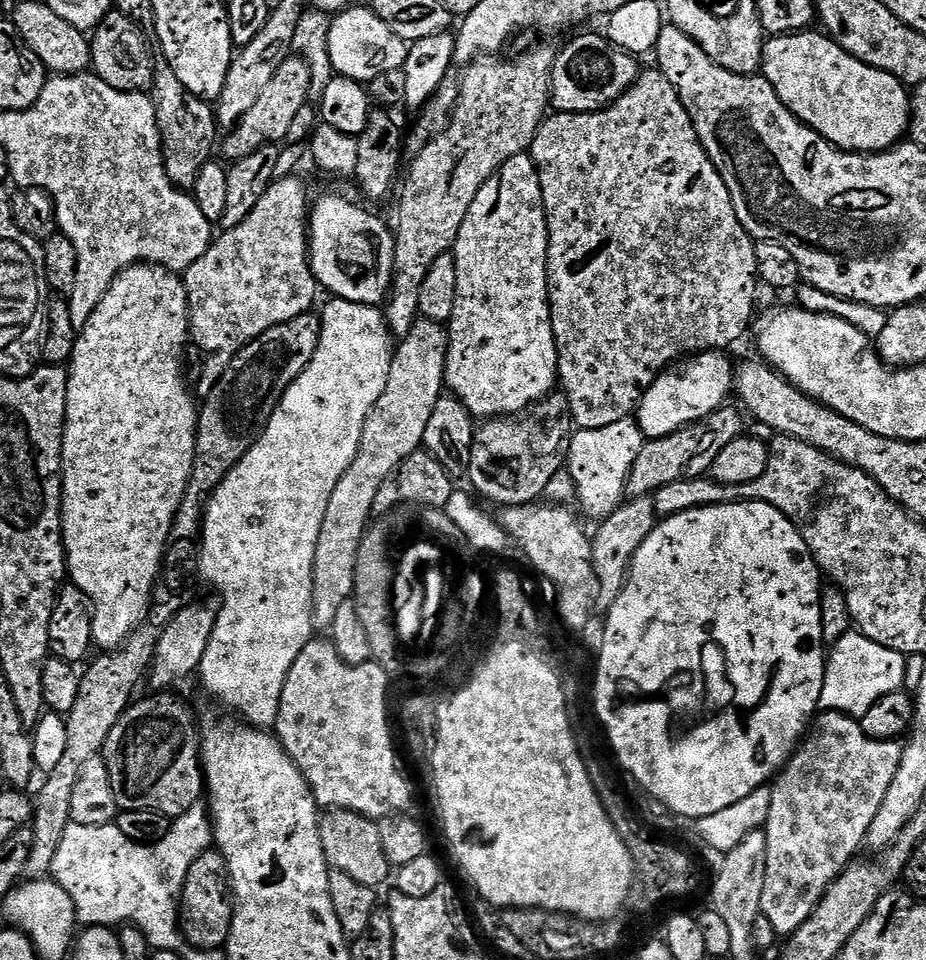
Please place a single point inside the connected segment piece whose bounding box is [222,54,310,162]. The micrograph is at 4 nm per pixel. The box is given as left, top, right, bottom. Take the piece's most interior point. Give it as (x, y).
(268, 122)

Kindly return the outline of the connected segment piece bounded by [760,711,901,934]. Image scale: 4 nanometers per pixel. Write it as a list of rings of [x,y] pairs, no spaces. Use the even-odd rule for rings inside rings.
[[[821,711],[810,728],[771,785],[768,819],[762,828],[766,838],[766,878],[762,882],[760,910],[770,918],[770,926],[777,934],[791,934],[802,926],[840,871],[852,863],[860,844],[862,848],[865,843],[882,798],[886,798],[886,790],[890,790],[890,782],[894,782],[900,761],[901,745],[895,739],[871,740],[853,717]]]

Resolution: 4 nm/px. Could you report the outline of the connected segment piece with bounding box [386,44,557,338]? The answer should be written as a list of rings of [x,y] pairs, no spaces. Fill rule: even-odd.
[[[540,44],[513,60],[503,60],[505,57],[500,54],[478,56],[463,69],[464,77],[458,80],[456,103],[452,106],[446,127],[437,132],[421,152],[415,153],[413,160],[416,161],[413,162],[408,177],[406,172],[402,180],[404,193],[400,196],[400,217],[394,223],[396,245],[392,287],[386,299],[388,330],[393,337],[408,334],[410,326],[420,316],[418,294],[422,290],[422,281],[434,264],[434,258],[453,251],[458,230],[480,187],[510,158],[525,155],[531,149],[536,131],[540,129],[550,108],[550,77],[556,53],[555,47],[547,48]]]

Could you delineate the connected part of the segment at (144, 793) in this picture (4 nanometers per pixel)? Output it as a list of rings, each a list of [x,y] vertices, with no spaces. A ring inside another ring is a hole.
[[[152,694],[145,700],[137,699],[129,704],[128,709],[118,718],[114,730],[110,730],[110,738],[106,738],[102,753],[106,762],[106,770],[110,770],[110,786],[114,786],[114,798],[117,809],[154,810],[163,816],[175,818],[186,814],[190,806],[201,803],[206,792],[204,774],[200,763],[200,736],[198,724],[192,712],[176,696],[172,694]]]

